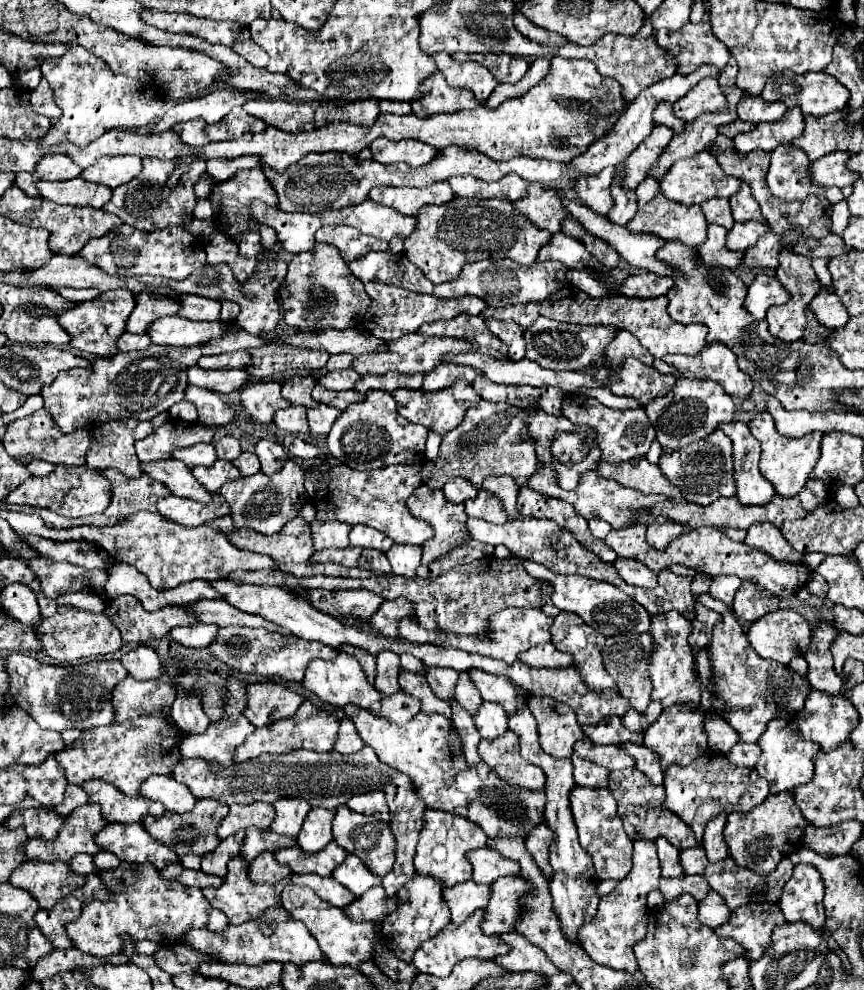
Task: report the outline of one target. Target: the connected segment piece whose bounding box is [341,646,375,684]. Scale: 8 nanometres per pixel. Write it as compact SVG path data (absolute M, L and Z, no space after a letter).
M341 646L341 650L347 652L347 654L351 654L353 658L357 658L357 662L361 664L367 680L373 684L375 682L375 658L371 654L365 654L365 650L355 648L355 646Z

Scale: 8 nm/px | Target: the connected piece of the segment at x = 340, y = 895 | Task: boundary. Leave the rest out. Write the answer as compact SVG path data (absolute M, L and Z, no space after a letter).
M293 874L291 884L309 886L323 902L329 902L331 906L337 908L343 908L355 900L355 896L349 894L349 890L345 890L345 886L341 886L339 882L333 882L333 878L321 878L315 874L303 874L303 876Z

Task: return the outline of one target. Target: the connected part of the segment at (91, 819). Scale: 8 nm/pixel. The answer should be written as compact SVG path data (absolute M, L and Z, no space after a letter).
M79 806L77 810L73 810L69 816L65 816L65 822L57 834L55 840L43 840L43 838L33 838L27 840L25 844L21 844L21 852L25 856L25 862L69 862L69 858L85 852L85 854L97 854L99 846L95 844L95 834L97 830L101 830L105 826L105 822L101 822L101 808L99 806Z

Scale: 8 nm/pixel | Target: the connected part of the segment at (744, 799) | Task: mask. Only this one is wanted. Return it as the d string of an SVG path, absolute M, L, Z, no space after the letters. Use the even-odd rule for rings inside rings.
M715 752L703 754L701 758L697 758L697 762L691 762L685 768L669 766L669 770L665 772L663 786L667 794L665 798L667 810L677 814L695 832L697 842L703 840L703 830L709 820L717 818L723 812L725 814L735 810L749 812L755 806L759 806L769 794L769 786L757 774L757 770L733 766L725 754L715 754ZM689 820L697 820L697 822L689 822Z

